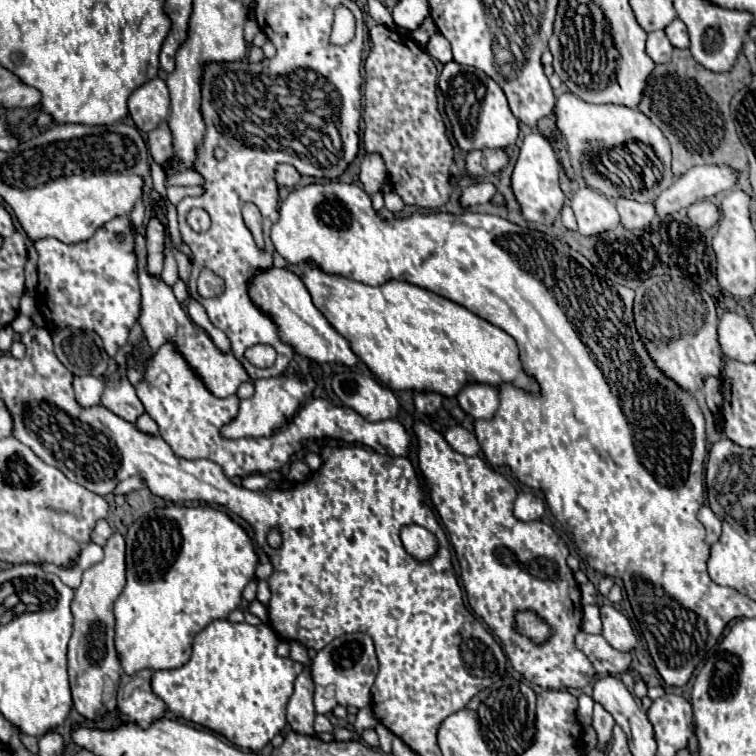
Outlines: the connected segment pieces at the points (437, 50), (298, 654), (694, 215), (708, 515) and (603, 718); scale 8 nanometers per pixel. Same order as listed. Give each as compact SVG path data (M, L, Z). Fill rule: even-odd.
M434 33L430 43L428 43L428 53L432 57L436 57L440 63L448 63L452 61L452 51L450 51L450 43L442 33Z
M292 641L290 647L292 647L292 651L290 651L290 659L298 661L298 663L302 663L302 665L308 665L310 659L308 659L308 655L306 655L306 647L300 645L300 643L296 643L296 641Z
M704 199L704 201L694 203L694 205L688 209L688 217L690 217L690 221L692 221L694 225L704 227L704 229L710 229L710 227L714 227L714 225L718 223L720 211L718 211L718 207L716 207L712 201Z
M704 505L700 511L698 511L698 519L700 519L700 523L706 527L706 541L712 545L712 543L716 543L718 541L718 537L720 537L720 519L710 511L710 507L708 505Z
M594 703L594 729L598 733L600 745L606 745L610 741L612 727L614 727L614 717L600 703Z

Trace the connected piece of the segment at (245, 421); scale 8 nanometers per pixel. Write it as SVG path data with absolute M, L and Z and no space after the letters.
M272 377L272 379L258 379L254 381L256 385L256 393L250 397L250 399L244 399L240 401L240 409L238 409L238 415L222 425L222 437L226 439L240 439L240 437L270 437L274 435L276 431L280 431L282 425L286 425L286 419L290 419L298 405L302 403L302 399L306 395L312 393L314 389L314 381L312 377L304 377L304 379L298 379L298 377Z

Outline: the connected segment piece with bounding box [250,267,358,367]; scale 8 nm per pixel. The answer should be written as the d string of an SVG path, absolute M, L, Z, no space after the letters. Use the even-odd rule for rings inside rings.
M272 267L268 271L260 271L250 285L250 297L264 313L274 317L276 325L280 327L280 339L292 345L302 357L314 359L318 363L344 363L348 367L358 363L348 341L338 331L334 331L334 327L330 327L328 319L314 307L310 293L300 277L296 277L290 269Z

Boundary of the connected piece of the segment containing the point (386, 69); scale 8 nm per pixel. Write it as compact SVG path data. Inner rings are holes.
M374 25L370 29L370 43L372 49L364 65L366 153L380 153L384 157L390 181L406 205L442 207L452 193L450 167L454 151L446 137L442 115L438 113L436 65L414 37L404 37L386 25Z

